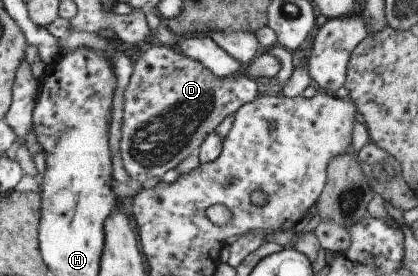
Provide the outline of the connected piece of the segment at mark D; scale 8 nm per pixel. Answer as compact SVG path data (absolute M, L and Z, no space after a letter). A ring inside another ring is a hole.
M156 42L131 63L131 74L122 95L122 117L118 151L123 169L130 179L137 179L143 187L155 187L163 173L177 167L189 155L197 155L199 144L229 115L234 115L243 105L258 99L256 81L235 72L229 67L225 77L215 77L201 63L191 57L181 57L167 46Z

